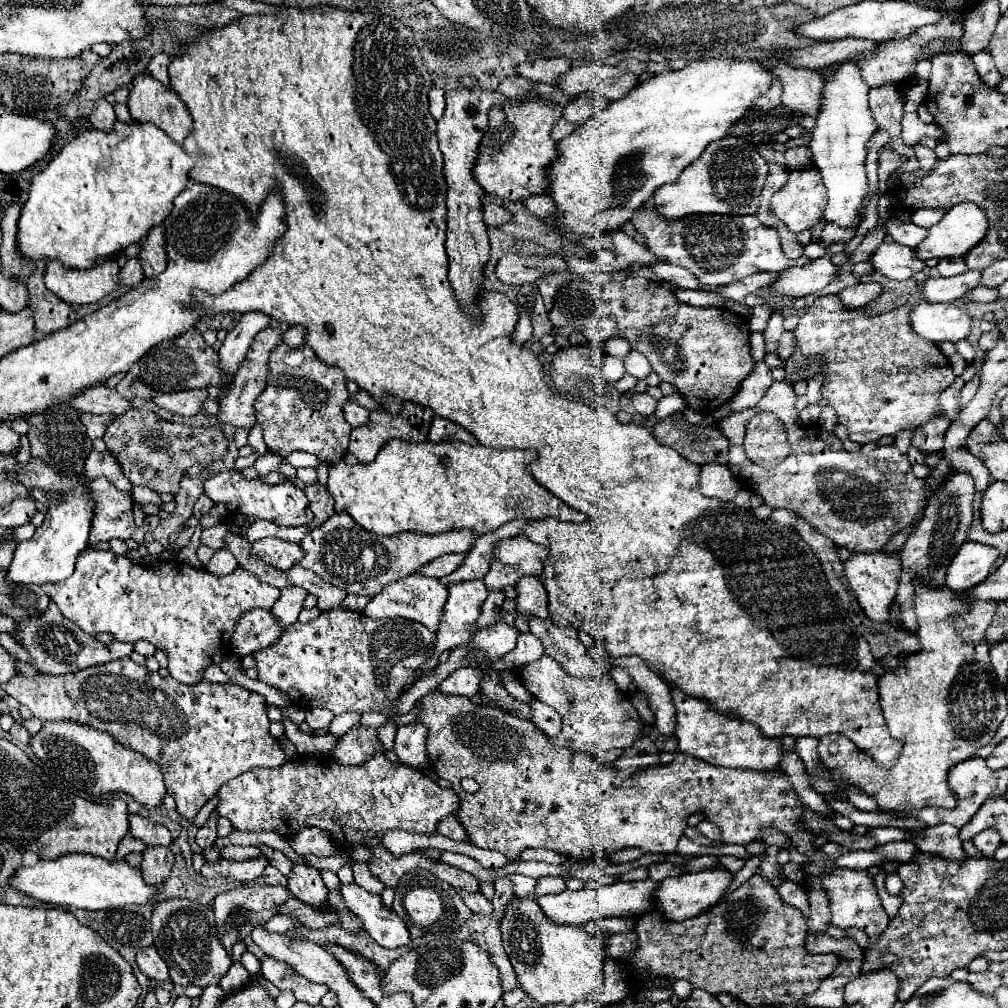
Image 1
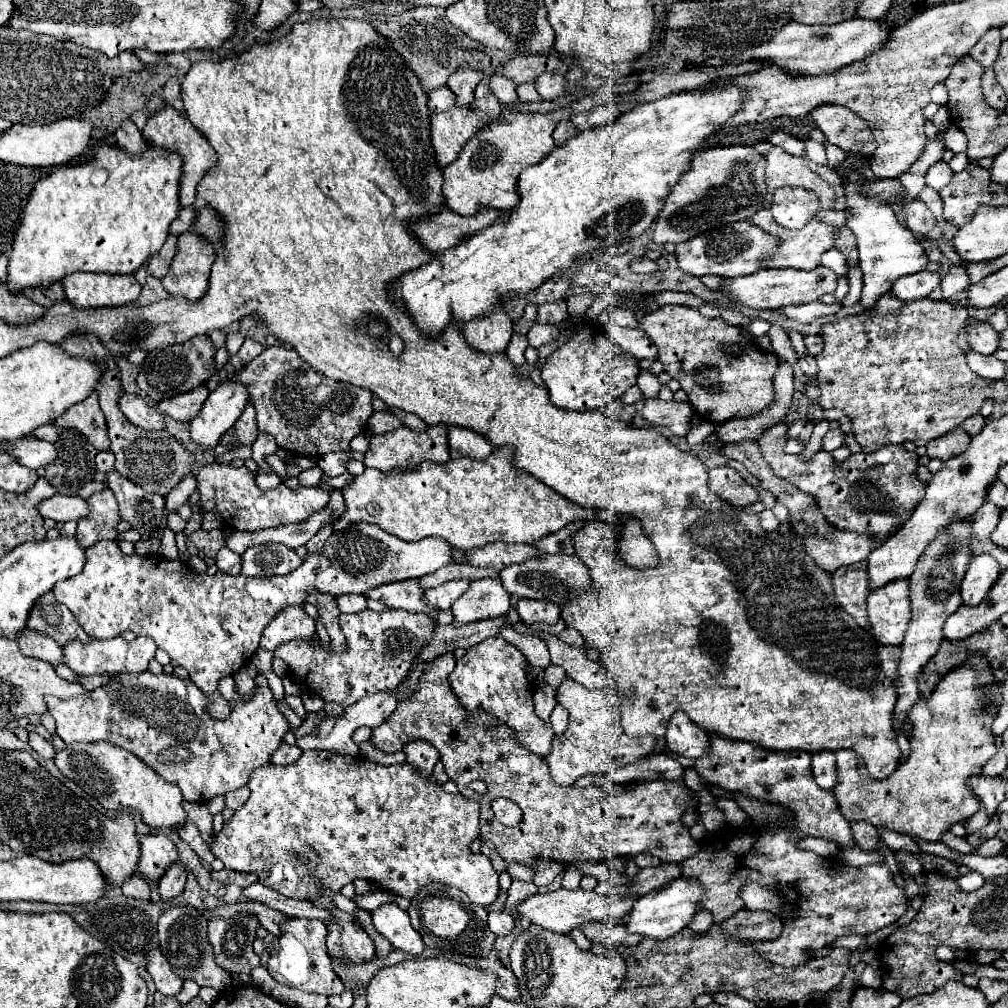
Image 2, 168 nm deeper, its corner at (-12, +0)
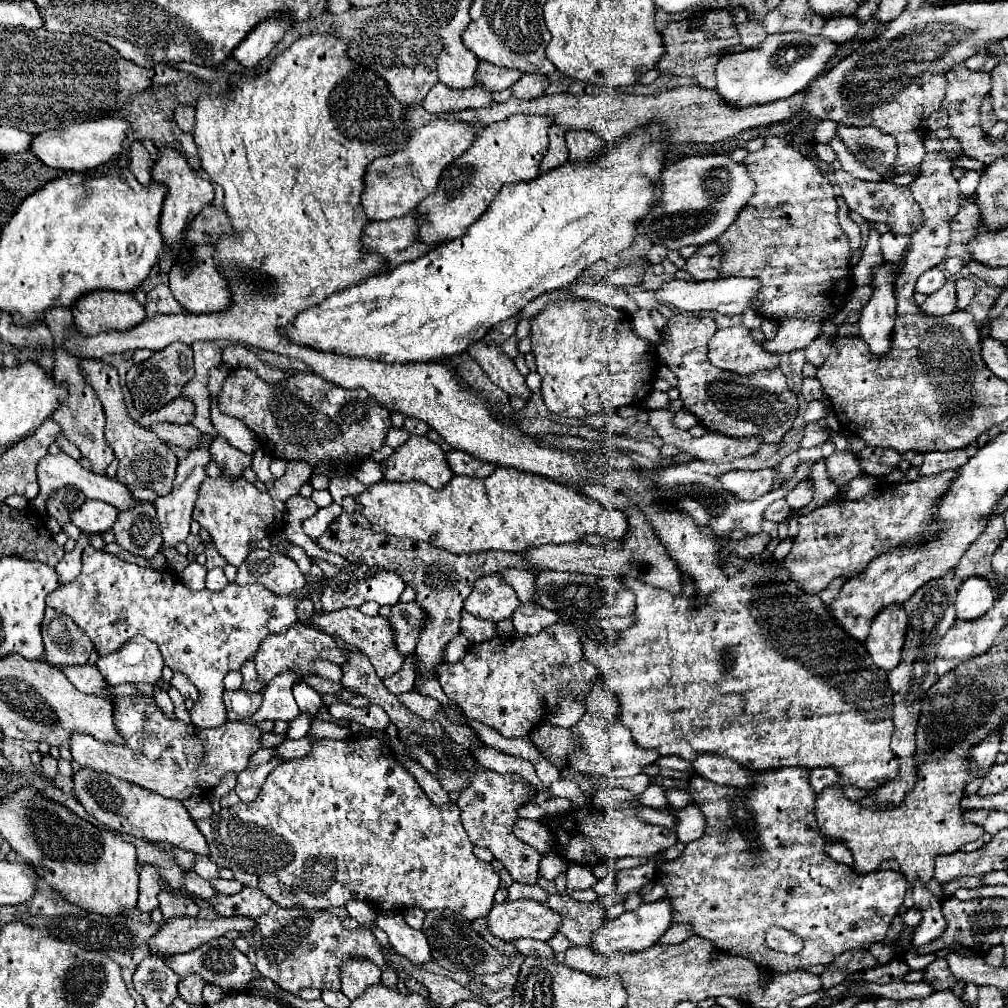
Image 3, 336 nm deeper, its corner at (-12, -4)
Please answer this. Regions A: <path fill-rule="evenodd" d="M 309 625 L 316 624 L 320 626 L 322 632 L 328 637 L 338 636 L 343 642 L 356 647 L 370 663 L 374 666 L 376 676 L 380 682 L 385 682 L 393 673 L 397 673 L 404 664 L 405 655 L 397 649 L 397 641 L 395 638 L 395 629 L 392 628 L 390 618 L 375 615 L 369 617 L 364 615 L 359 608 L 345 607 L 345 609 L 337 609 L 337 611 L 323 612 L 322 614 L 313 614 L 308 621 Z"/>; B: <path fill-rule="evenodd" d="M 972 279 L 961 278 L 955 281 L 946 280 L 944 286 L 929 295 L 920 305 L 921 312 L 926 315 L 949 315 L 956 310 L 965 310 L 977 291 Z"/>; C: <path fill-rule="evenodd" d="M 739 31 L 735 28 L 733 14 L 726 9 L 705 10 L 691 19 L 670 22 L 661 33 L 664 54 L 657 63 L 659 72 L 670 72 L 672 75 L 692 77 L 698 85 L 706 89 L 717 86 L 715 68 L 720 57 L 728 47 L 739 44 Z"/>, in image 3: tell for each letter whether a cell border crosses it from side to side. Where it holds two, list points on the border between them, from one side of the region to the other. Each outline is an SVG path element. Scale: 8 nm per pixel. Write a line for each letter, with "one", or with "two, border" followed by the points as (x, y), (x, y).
A: one
B: two, border (955, 282), (956, 296), (957, 309)
C: one

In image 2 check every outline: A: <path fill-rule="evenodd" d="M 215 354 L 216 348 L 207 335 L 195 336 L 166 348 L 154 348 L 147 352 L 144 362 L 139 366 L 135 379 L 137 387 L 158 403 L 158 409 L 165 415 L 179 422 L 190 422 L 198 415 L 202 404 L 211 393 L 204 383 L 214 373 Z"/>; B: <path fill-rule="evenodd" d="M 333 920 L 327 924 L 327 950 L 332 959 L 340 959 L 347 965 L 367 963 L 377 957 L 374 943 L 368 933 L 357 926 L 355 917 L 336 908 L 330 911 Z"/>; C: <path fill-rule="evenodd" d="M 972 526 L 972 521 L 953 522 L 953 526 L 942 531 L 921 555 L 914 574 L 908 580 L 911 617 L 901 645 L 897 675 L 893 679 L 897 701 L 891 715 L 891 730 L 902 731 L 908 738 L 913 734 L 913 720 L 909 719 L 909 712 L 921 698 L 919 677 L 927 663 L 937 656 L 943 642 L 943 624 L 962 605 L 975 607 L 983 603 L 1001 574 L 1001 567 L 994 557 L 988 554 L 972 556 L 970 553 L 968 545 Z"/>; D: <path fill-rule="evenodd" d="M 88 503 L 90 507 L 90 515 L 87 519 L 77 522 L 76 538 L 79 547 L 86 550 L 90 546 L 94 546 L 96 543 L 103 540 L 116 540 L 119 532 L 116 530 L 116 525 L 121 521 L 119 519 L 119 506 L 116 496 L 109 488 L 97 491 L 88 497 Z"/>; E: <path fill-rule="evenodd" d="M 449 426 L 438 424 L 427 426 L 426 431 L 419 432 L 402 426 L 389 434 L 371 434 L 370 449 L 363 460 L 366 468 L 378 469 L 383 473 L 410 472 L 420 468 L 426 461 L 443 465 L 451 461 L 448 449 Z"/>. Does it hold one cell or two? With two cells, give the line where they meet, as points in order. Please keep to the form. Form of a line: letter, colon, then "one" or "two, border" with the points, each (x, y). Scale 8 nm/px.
A: two, border (203, 385), (200, 384), (193, 389), (179, 392), (158, 403)
B: one
C: two, border (973, 556), (969, 560), (960, 582), (960, 595), (963, 604)
D: one
E: one

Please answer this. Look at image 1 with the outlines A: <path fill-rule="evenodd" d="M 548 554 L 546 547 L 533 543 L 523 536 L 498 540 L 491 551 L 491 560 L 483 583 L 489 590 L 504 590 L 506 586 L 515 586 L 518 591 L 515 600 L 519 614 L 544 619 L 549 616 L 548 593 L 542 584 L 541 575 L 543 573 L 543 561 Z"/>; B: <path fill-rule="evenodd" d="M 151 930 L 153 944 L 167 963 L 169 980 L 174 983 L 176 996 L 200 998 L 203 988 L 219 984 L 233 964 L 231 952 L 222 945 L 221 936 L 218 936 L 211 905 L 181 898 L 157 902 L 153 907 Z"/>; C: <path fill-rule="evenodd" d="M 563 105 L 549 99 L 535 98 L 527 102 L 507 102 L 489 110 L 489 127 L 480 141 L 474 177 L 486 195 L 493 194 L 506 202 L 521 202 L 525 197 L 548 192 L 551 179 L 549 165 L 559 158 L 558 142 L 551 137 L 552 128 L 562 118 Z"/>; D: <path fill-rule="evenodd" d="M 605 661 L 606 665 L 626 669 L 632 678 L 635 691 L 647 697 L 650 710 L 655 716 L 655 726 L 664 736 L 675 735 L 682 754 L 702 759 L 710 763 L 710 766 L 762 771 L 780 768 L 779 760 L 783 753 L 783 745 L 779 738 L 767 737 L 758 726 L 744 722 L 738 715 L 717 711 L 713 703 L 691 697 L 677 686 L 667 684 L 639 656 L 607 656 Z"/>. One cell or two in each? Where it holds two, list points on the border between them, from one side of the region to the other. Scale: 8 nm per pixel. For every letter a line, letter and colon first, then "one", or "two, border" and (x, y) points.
A: two, border (540, 578), (537, 575), (524, 574), (515, 585)
B: two, border (174, 984), (195, 984), (203, 987)
C: one
D: two, border (668, 684), (667, 687), (675, 713), (674, 734)

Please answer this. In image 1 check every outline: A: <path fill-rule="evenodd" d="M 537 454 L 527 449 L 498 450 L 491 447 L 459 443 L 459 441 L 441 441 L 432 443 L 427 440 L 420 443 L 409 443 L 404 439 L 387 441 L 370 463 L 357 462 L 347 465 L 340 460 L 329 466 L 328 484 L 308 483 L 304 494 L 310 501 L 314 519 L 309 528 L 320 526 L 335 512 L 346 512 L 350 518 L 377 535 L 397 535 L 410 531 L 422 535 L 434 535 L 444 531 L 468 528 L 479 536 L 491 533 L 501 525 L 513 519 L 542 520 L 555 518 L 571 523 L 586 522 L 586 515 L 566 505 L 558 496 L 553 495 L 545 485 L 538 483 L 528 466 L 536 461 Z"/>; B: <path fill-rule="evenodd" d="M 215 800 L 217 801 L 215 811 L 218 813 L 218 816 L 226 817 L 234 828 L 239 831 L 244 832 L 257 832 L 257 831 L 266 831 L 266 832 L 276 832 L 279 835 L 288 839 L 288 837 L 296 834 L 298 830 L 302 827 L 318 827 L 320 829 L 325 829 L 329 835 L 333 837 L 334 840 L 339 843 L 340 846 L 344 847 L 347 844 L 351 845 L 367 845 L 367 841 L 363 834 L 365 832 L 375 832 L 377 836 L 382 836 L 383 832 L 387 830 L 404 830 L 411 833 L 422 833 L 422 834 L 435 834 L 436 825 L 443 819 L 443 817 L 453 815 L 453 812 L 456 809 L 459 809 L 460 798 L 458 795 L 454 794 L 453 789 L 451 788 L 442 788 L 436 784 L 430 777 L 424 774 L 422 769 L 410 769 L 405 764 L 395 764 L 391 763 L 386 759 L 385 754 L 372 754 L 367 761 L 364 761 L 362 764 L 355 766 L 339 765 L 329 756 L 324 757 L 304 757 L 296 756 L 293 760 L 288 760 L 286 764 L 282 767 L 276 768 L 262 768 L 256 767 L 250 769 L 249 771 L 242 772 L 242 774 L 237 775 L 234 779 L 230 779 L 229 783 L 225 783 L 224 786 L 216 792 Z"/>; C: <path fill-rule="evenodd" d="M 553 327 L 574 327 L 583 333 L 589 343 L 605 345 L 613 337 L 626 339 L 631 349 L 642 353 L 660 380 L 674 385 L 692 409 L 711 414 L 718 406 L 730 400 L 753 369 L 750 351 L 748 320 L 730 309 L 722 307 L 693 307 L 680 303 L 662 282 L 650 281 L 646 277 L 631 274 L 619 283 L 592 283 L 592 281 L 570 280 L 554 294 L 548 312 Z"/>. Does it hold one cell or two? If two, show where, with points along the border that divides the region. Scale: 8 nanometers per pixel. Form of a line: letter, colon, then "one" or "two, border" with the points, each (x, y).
A: two, border (324, 486), (333, 499), (335, 511)
B: one
C: one

